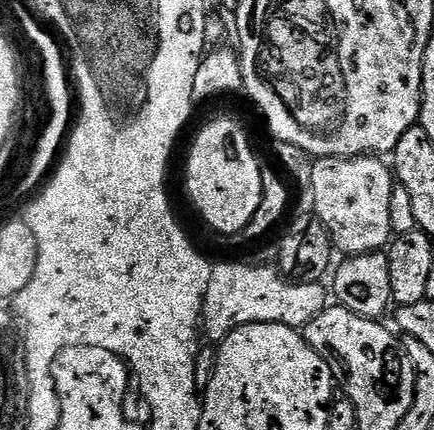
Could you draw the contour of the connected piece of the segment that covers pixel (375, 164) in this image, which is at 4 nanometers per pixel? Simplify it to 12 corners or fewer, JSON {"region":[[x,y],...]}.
{"region":[[375,156],[312,163],[312,215],[345,258],[395,235],[395,176]]}

